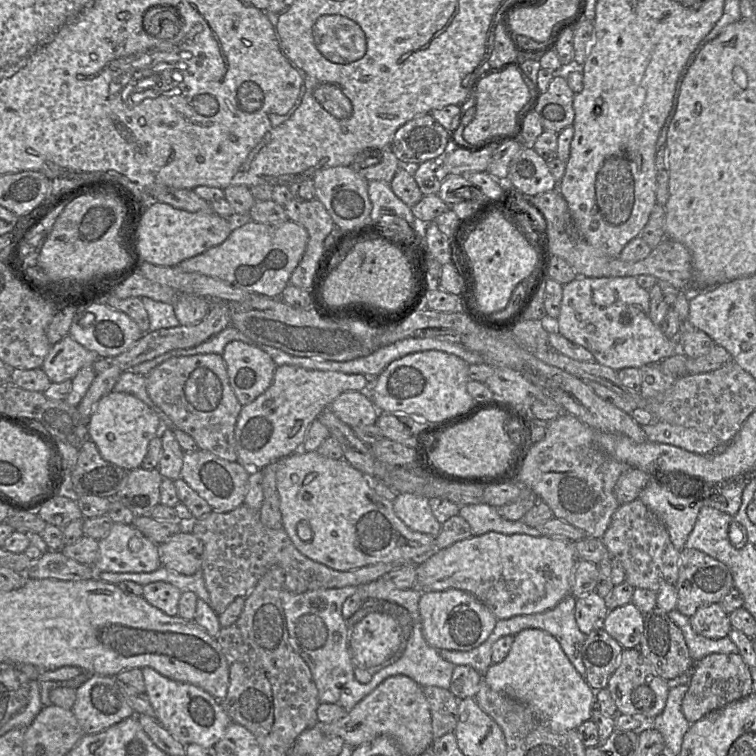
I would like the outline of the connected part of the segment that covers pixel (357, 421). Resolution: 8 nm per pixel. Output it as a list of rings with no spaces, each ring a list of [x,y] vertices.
[[[346,391],[330,405],[333,413],[351,428],[376,424],[379,410],[371,399],[360,391]]]

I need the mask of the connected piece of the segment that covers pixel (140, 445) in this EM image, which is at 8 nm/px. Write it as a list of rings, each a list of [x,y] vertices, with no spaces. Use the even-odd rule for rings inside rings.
[[[112,390],[95,405],[87,424],[87,435],[88,439],[95,443],[104,460],[126,471],[131,471],[141,467],[150,441],[156,436],[161,437],[162,429],[162,422],[158,415],[144,402],[132,394]]]

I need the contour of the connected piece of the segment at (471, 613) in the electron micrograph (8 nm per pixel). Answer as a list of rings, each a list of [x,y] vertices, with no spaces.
[[[454,588],[422,592],[419,612],[422,620],[423,636],[426,642],[436,650],[472,650],[489,637],[498,620],[475,596]]]

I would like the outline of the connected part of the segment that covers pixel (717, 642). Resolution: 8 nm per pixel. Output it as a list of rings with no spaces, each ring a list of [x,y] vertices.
[[[673,609],[667,613],[669,618],[680,628],[689,654],[694,661],[699,661],[712,653],[739,653],[737,646],[729,636],[720,639],[709,639],[697,634],[691,627],[690,618]]]

